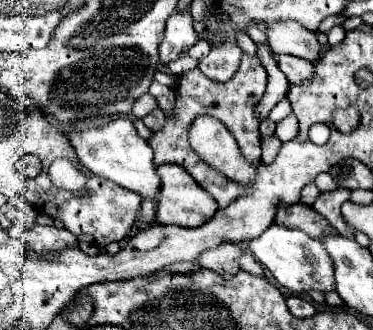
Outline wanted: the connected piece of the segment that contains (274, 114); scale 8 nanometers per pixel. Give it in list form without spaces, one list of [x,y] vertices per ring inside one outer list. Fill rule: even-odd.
[[[282,98],[282,102],[278,102],[272,110],[270,110],[270,120],[282,120],[282,118],[286,118],[288,114],[292,112],[292,108],[290,108],[290,102],[288,102],[288,98]]]

